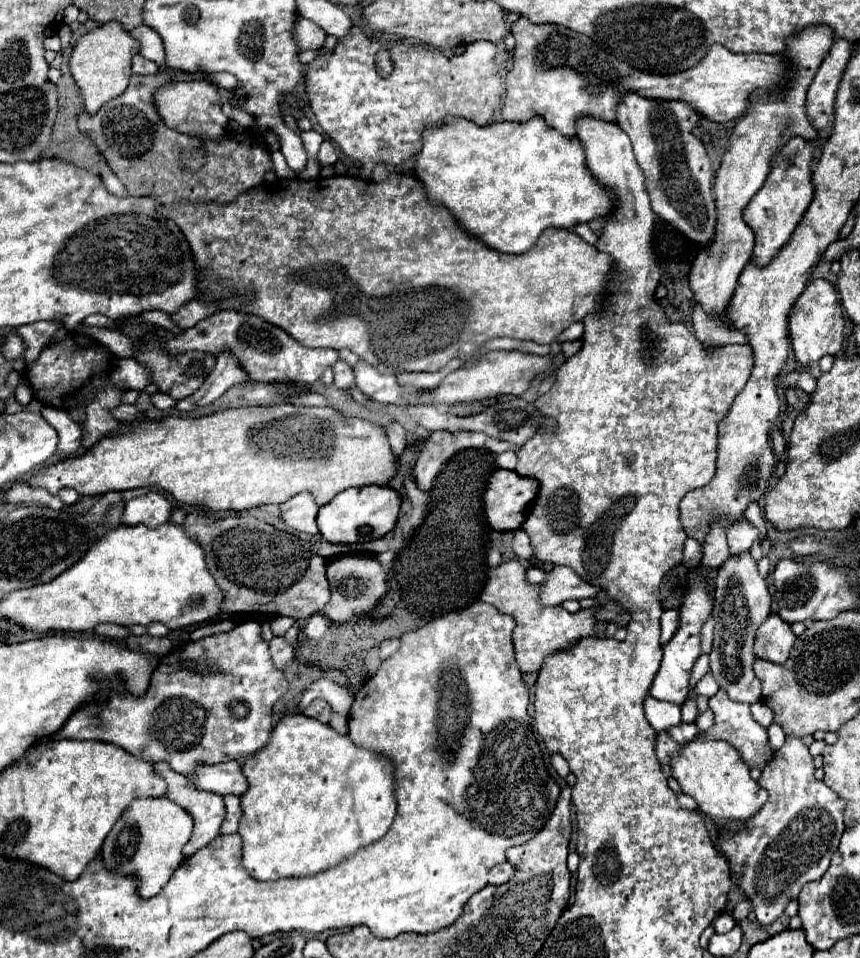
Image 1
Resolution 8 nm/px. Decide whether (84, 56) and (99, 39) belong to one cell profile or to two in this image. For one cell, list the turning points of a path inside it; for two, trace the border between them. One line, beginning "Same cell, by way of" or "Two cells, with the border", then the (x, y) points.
Same cell, by way of (92, 49)

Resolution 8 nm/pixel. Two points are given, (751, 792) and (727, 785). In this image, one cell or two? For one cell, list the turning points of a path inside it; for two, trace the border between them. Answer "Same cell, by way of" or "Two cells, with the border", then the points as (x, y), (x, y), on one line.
Same cell, by way of (731, 796)

